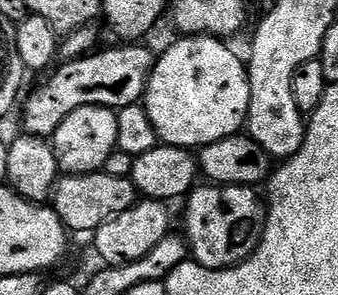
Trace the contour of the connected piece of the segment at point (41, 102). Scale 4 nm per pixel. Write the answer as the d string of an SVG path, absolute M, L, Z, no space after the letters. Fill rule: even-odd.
M129 42L117 47L121 48L109 48L106 52L97 50L88 56L82 56L79 60L65 60L60 66L54 67L48 73L49 81L42 88L35 89L25 104L24 131L30 136L51 138L55 130L63 126L63 118L67 118L67 114L75 114L75 110L83 106L103 106L116 110L123 106L142 103L145 88L149 85L149 75L153 72L155 52L149 48L141 48L145 46L137 42Z

